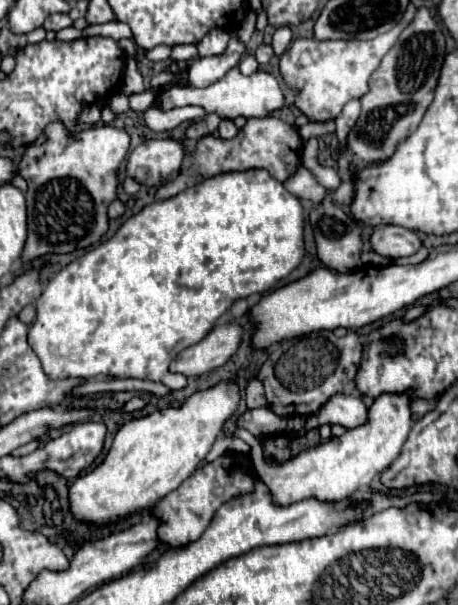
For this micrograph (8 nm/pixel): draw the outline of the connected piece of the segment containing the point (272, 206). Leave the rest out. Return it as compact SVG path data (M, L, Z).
M265 170L219 174L193 188L179 192L173 198L145 206L141 212L133 214L115 232L113 238L109 238L107 242L87 252L83 258L77 258L71 264L67 264L63 270L59 270L59 274L45 286L43 294L37 300L37 318L33 326L29 328L29 344L39 356L43 370L51 380L93 378L93 376L105 374L113 378L143 378L151 382L161 382L171 390L179 390L179 388L185 388L187 378L169 370L171 358L175 358L181 352L181 348L189 348L201 342L211 332L215 322L231 308L235 300L247 298L251 294L261 294L273 288L281 278L285 278L301 262L301 256L303 256L303 210L299 200L293 194L289 194L281 182L273 180Z

